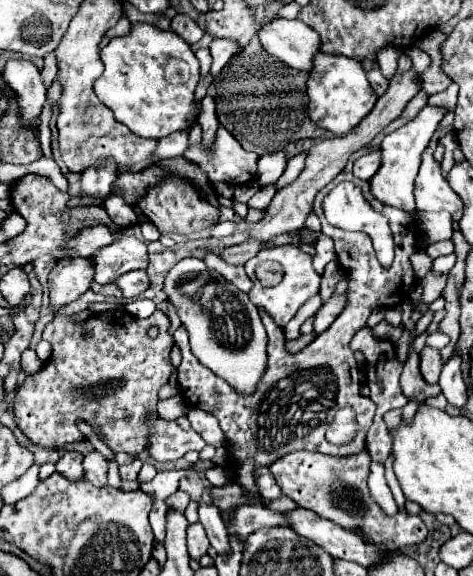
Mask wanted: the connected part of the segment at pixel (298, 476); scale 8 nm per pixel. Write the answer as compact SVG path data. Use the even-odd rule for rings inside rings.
M295 451L283 455L273 463L269 469L281 487L283 495L293 499L299 507L307 507L317 515L335 521L343 529L359 527L363 533L371 537L373 543L381 547L401 549L403 545L421 543L427 537L427 527L419 519L419 515L409 515L401 509L395 517L387 517L377 503L373 503L369 489L367 489L367 475L369 475L369 453L361 451L349 457L331 457L313 451Z

